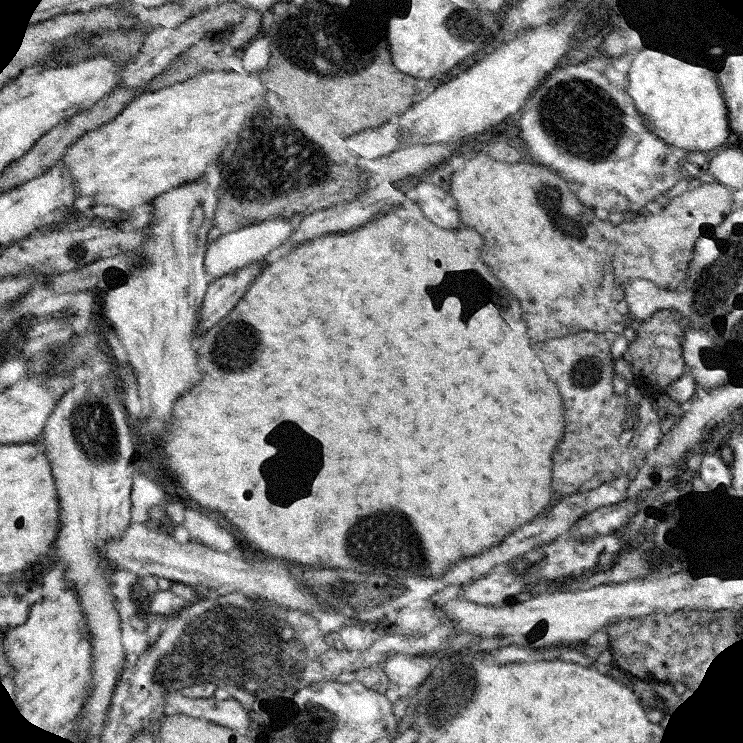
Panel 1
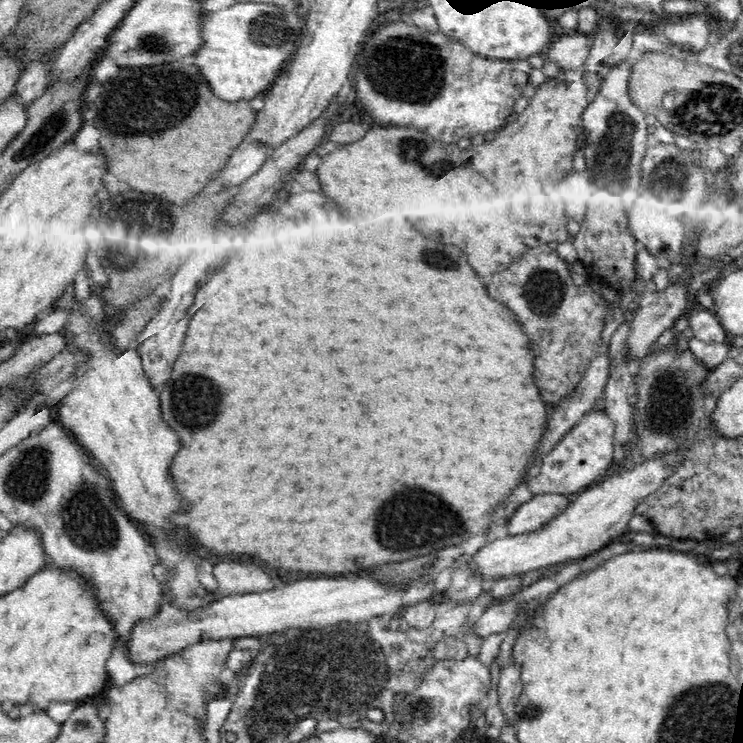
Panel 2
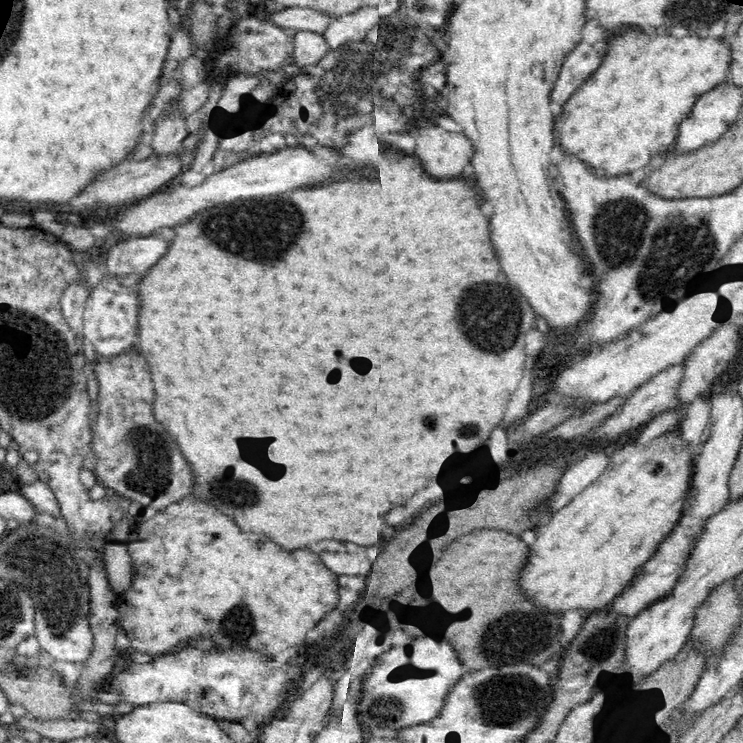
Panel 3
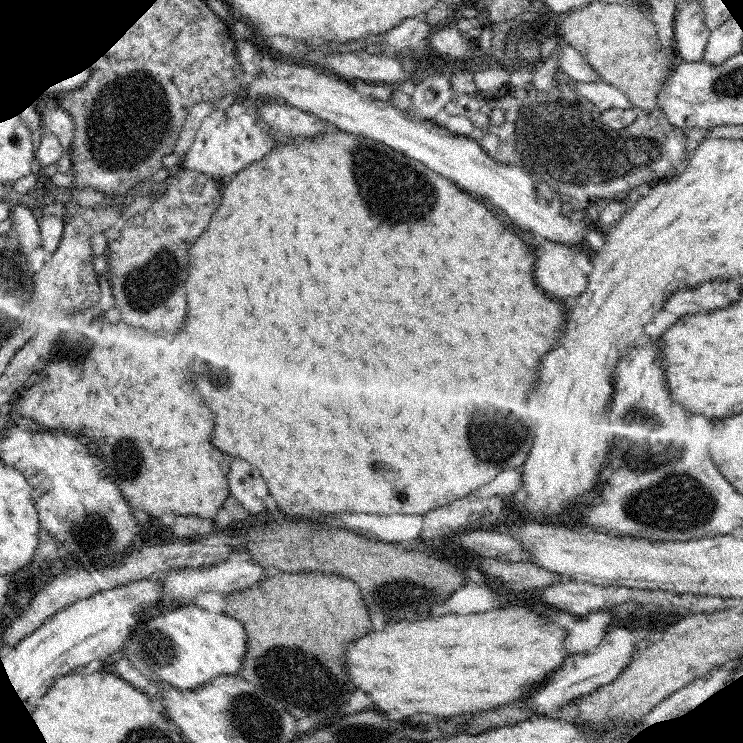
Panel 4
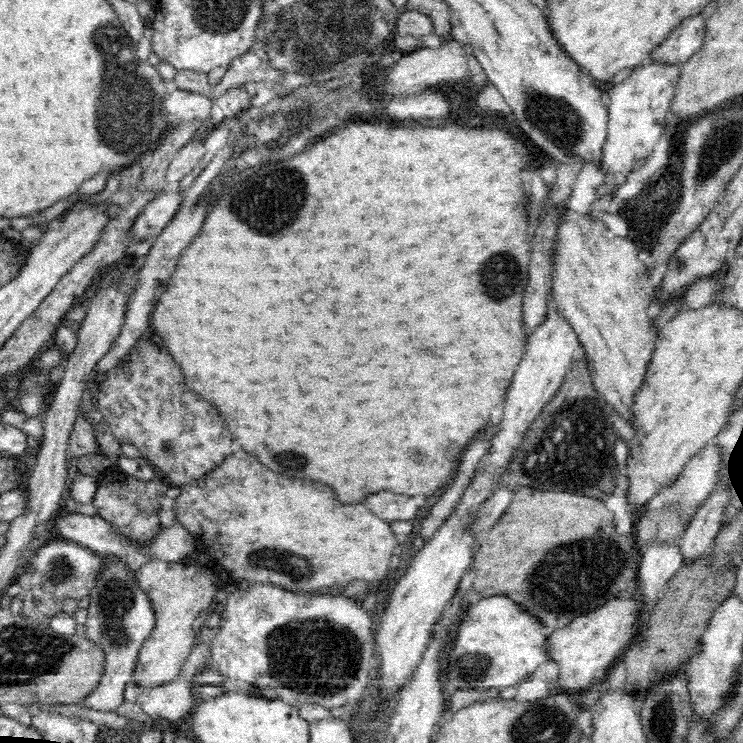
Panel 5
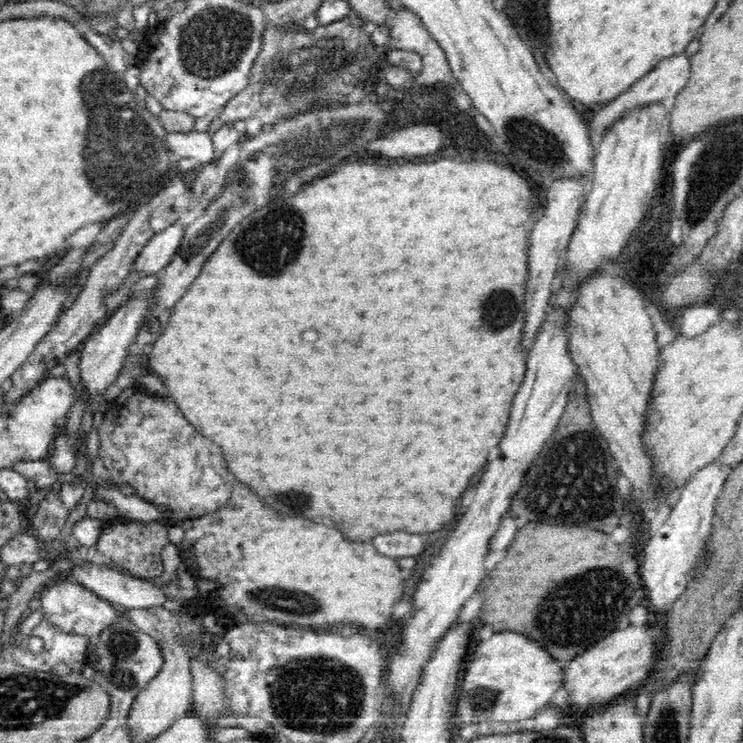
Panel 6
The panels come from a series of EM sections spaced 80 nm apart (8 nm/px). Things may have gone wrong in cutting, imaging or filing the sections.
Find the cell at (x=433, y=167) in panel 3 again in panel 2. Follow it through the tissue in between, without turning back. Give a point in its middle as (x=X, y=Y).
(x=235, y=578)

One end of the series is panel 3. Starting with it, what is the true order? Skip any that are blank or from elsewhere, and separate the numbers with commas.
3, 4, 2, 1, 5, 6

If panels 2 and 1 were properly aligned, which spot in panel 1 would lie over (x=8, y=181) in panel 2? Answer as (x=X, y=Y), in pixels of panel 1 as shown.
(x=193, y=75)

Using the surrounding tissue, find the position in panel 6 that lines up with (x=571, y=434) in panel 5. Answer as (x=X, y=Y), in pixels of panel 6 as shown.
(x=567, y=467)

